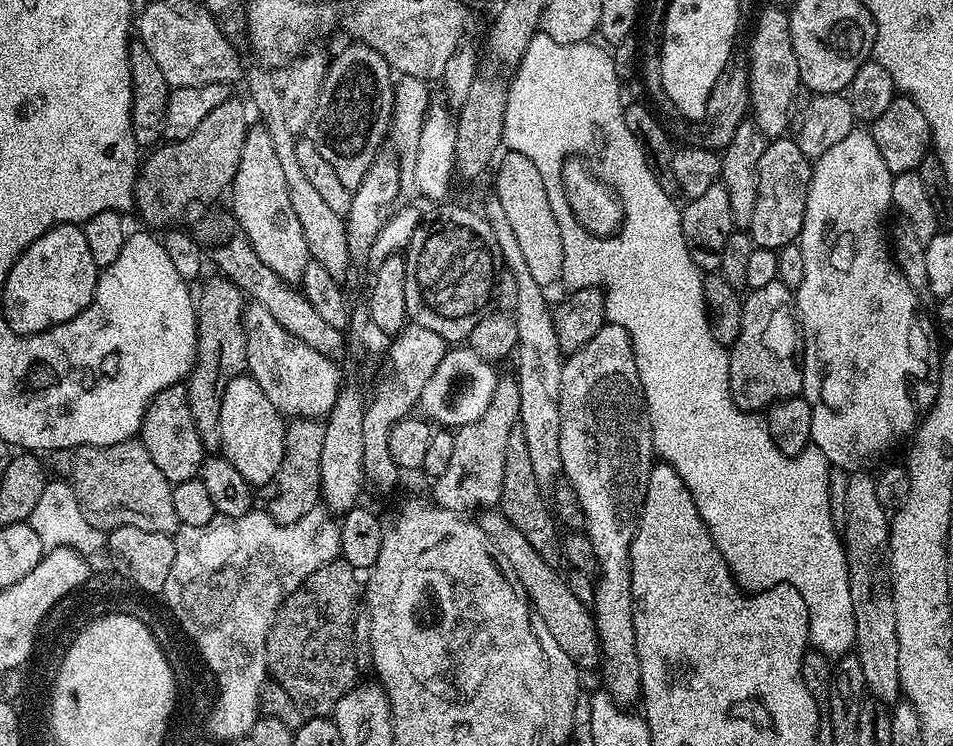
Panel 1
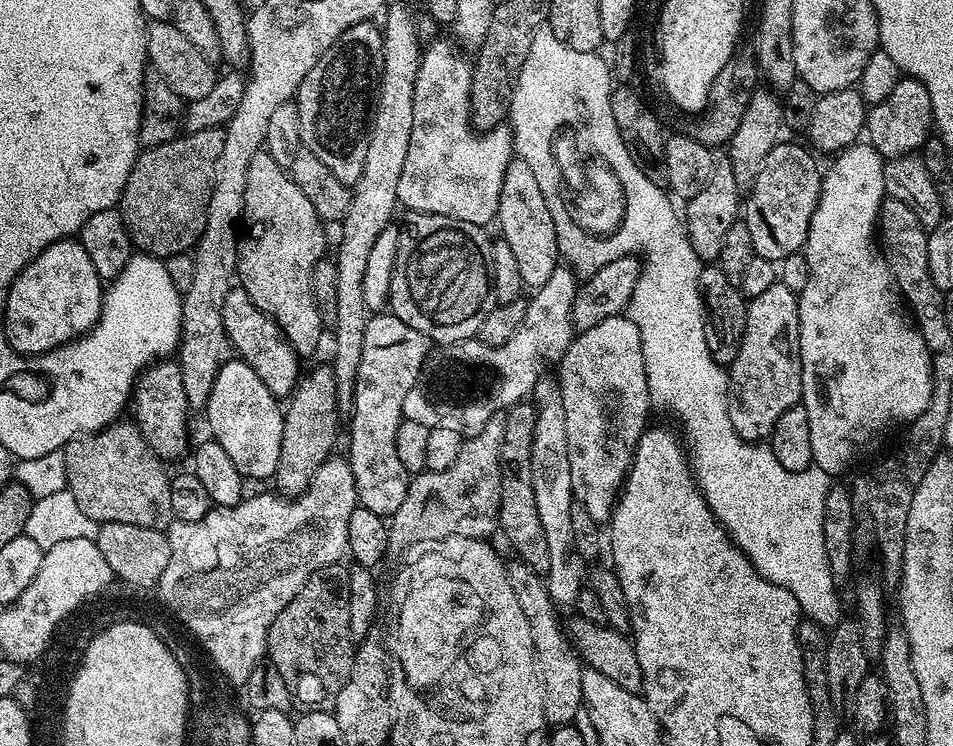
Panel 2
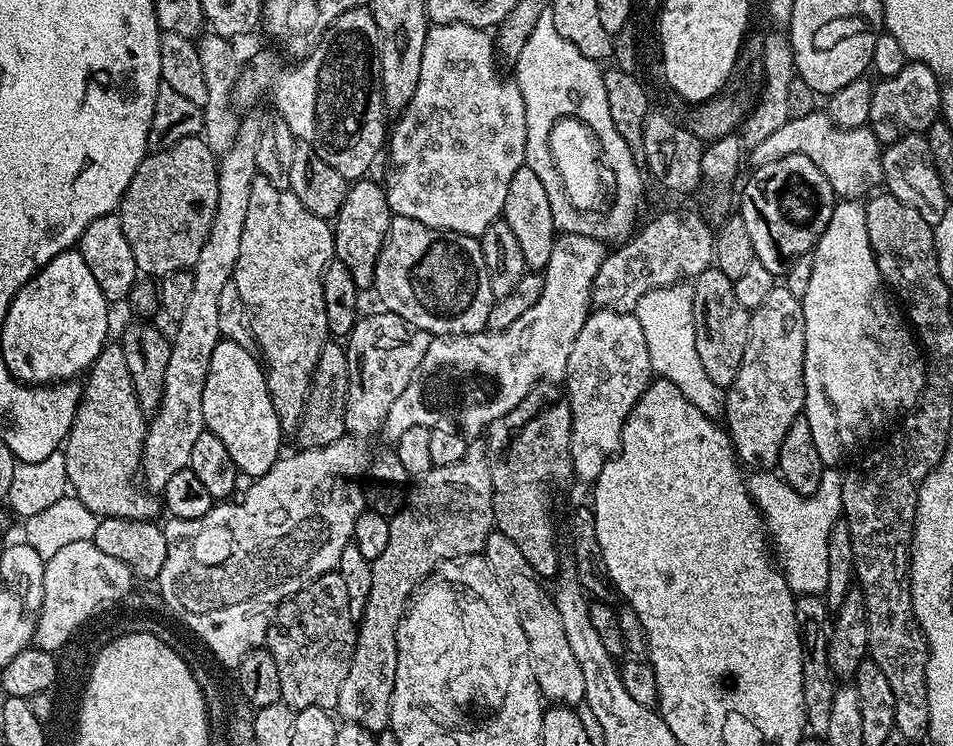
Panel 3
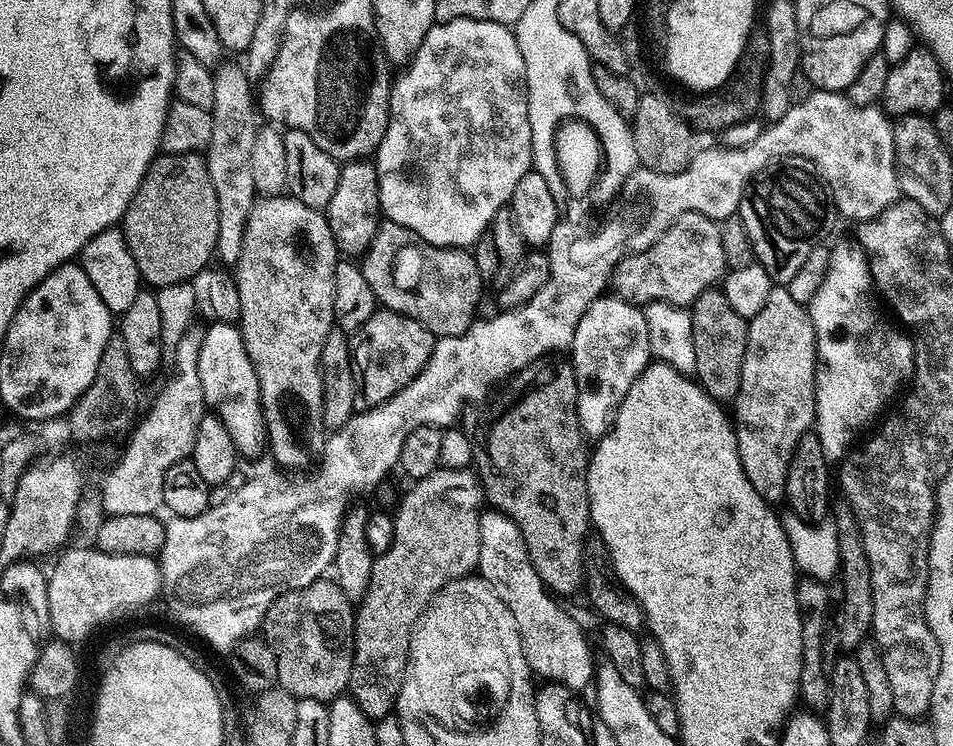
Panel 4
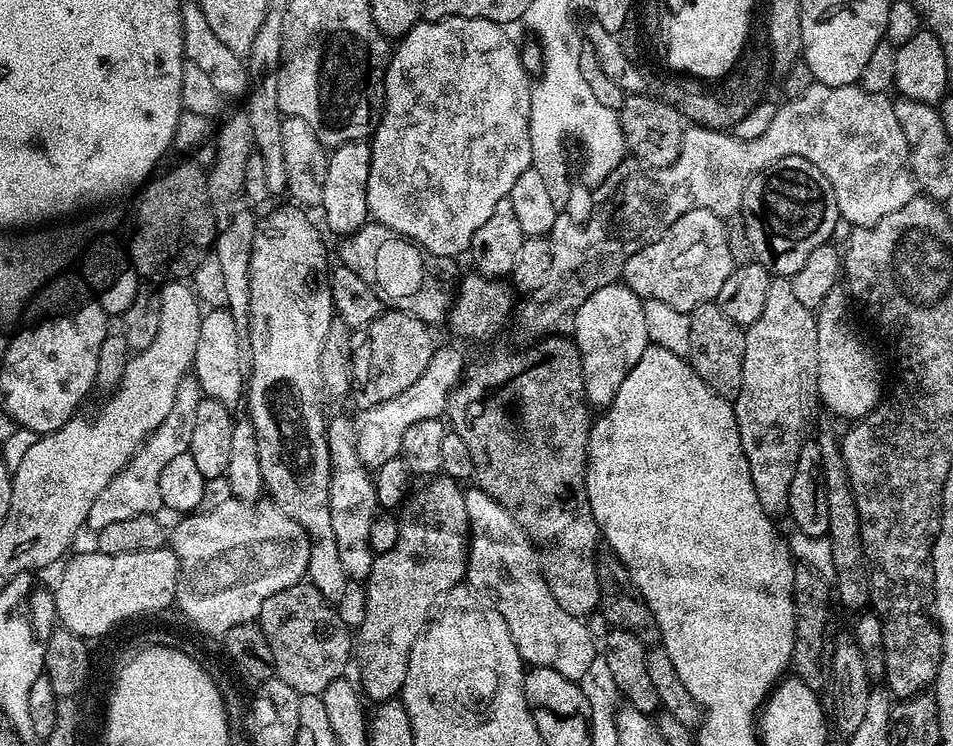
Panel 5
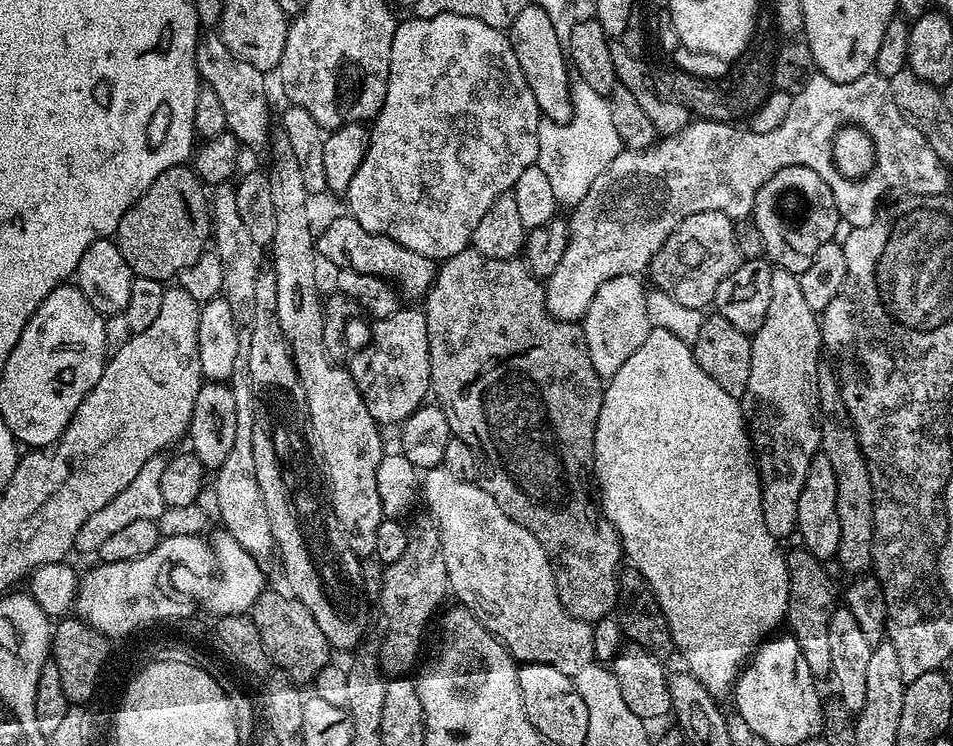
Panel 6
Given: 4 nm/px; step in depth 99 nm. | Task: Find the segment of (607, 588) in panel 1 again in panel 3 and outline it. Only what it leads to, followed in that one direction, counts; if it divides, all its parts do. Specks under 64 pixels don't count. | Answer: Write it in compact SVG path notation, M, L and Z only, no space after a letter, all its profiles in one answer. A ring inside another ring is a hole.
M614 310L589 311L578 339L574 341L574 350L570 350L568 363L568 396L566 403L572 411L572 429L570 430L570 454L572 455L572 471L575 479L595 482L598 474L602 474L602 466L620 451L622 430L630 410L638 402L638 398L648 389L654 379L650 350L646 346L646 334L642 334L642 326L638 318L630 312Z

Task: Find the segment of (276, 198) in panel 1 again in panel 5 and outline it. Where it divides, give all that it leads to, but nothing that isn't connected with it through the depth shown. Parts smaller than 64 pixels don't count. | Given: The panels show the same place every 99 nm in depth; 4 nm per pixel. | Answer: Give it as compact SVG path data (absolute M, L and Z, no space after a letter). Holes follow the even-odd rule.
M291 207L280 208L265 220L261 219L253 238L249 268L250 326L246 348L248 352L256 348L256 362L246 376L247 415L254 430L260 428L256 435L258 458L263 487L272 491L271 503L301 524L312 542L307 579L329 604L340 606L346 600L340 592L340 584L348 588L350 581L346 573L340 576L342 564L336 564L338 542L334 542L334 526L328 528L330 510L324 512L324 500L308 500L308 496L300 496L300 488L292 484L288 468L280 464L276 424L272 424L272 416L268 416L268 404L264 404L264 392L268 392L272 380L292 380L292 384L300 384L304 392L312 392L316 384L324 384L318 358L322 354L326 330L330 330L334 318L328 248L319 230L303 216L305 213L299 207ZM264 368L272 368L272 372L264 372Z

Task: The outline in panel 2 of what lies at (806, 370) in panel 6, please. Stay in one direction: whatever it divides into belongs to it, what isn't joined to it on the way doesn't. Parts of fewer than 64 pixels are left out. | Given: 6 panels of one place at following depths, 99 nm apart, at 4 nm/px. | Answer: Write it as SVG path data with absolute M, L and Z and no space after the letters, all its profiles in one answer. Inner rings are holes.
M777 282L774 286L770 286L770 290L751 297L747 305L744 337L734 362L727 369L728 409L730 422L739 436L744 440L764 442L771 437L774 422L778 422L779 416L802 400L804 387L800 365L800 301L797 293L786 290L784 284Z

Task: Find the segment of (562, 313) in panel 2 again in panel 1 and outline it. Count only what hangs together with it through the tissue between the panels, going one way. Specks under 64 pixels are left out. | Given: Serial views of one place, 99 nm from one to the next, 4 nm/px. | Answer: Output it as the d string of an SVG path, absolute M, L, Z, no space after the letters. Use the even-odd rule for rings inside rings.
M449 347L442 362L438 362L434 374L430 374L430 382L422 386L419 411L433 425L443 426L448 430L458 429L482 418L486 406L490 406L490 398L494 398L494 386L498 379L498 373L492 368L495 368L493 361L482 359L473 348Z

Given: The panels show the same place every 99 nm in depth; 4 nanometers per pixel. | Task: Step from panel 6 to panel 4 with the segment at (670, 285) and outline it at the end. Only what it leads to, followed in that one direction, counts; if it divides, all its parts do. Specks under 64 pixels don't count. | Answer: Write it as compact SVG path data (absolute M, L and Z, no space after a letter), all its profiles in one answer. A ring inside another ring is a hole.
M687 212L646 250L623 256L612 272L610 288L621 300L637 306L663 302L688 308L698 294L719 285L725 272L720 224L697 212Z

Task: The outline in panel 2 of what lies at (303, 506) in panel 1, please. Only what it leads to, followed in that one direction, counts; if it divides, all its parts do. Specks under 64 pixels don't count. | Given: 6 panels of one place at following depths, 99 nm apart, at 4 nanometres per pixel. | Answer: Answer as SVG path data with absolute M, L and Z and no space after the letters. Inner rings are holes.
M327 363L320 364L303 373L297 383L284 412L282 426L282 450L278 454L278 466L274 483L275 491L285 498L301 496L312 484L318 466L322 466L333 455L336 435L342 432L342 413L336 397L336 375Z

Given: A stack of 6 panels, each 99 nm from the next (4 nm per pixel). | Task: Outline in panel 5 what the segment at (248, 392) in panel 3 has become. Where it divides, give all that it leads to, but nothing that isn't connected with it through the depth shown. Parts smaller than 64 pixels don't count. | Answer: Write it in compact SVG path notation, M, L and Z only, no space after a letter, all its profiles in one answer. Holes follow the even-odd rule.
M227 307L213 308L203 313L202 326L198 330L198 350L194 350L192 372L200 384L201 393L207 399L222 402L230 409L235 409L236 403L245 399L246 352Z

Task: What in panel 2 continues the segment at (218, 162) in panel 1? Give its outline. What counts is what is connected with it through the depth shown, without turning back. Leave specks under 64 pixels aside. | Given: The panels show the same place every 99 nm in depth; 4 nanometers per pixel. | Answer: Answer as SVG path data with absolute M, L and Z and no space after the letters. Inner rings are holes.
M207 128L206 130L198 130L197 132L188 132L187 134L177 136L176 139L166 142L162 146L145 148L139 155L137 155L134 166L130 170L130 178L126 178L126 186L120 195L120 203L118 207L122 214L122 218L124 219L124 225L128 228L128 233L132 235L133 245L135 245L141 253L149 256L167 258L169 256L177 256L179 252L188 252L189 250L195 249L196 241L199 240L202 230L206 226L206 206L210 202L210 190L212 189L214 178L216 177L216 163L222 154L224 133L224 128Z

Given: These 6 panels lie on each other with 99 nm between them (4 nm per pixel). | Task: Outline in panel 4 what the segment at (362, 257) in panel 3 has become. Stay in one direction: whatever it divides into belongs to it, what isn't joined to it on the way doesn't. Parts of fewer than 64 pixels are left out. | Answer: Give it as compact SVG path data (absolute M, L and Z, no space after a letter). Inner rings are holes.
M367 159L353 160L341 167L338 190L334 190L334 198L330 198L326 215L337 249L348 258L363 257L382 223L380 187L375 163Z

